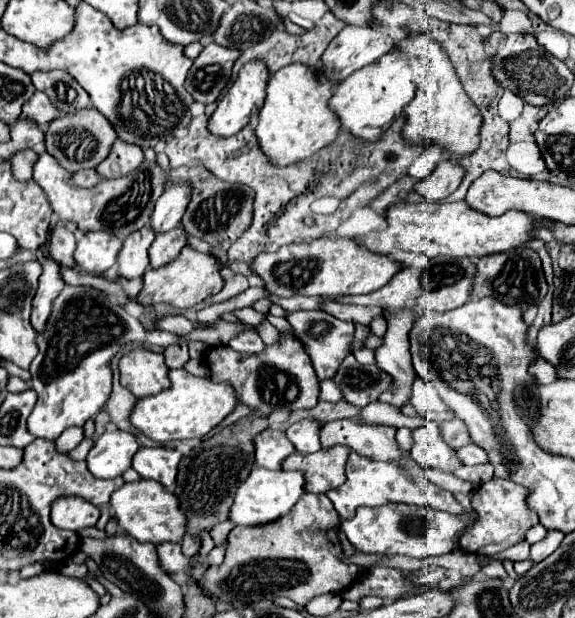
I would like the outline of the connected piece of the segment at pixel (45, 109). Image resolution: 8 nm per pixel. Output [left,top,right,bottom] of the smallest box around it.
[21,92,59,130]

